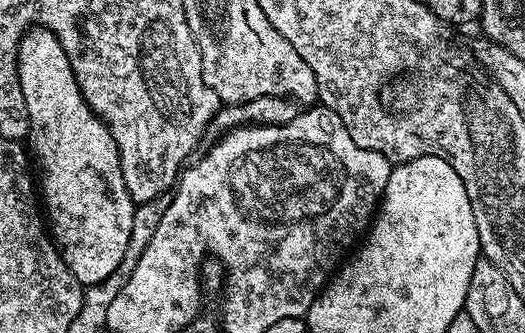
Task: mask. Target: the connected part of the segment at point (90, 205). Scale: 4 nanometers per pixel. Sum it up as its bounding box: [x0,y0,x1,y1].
[17,26,137,285]

